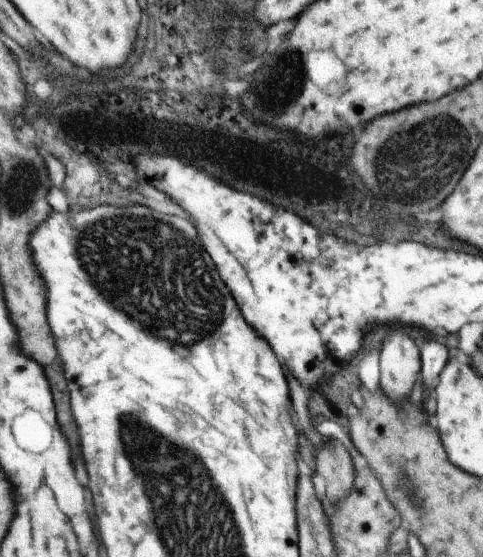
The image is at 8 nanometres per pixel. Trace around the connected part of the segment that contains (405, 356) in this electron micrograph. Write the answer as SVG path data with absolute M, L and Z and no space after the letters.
M402 330L392 332L380 352L380 382L382 392L400 404L414 390L420 374L420 350L414 340L410 340Z

